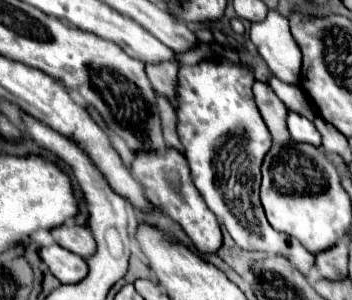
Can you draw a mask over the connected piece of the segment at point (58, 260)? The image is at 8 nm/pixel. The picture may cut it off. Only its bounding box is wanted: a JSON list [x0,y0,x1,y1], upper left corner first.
[40,244,88,284]

